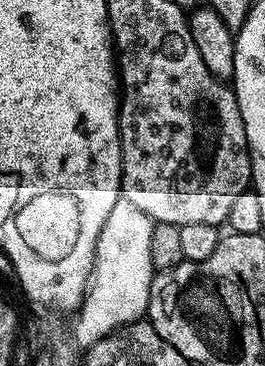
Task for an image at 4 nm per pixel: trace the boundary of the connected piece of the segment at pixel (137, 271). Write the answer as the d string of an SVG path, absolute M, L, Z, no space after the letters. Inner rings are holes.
M123 199L114 203L114 211L110 211L110 219L102 227L96 244L96 258L92 264L92 276L90 284L84 294L84 302L80 304L78 313L82 317L80 321L81 342L86 346L93 341L110 335L115 329L128 325L131 321L139 321L147 314L148 300L150 299L150 287L154 270L150 259L150 235L153 227L152 218L146 216L134 203Z

